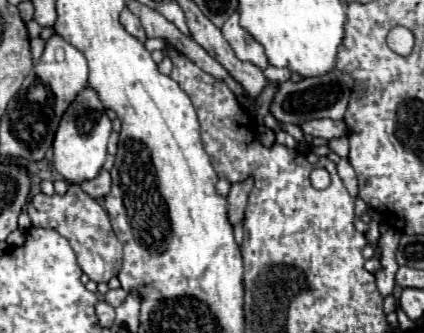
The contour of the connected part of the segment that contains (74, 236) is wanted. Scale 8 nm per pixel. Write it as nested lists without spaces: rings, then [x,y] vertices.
[[[70,185],[64,197],[60,195],[48,197],[44,193],[34,195],[34,199],[28,205],[28,215],[34,227],[52,227],[70,241],[76,253],[78,265],[92,281],[96,283],[110,281],[114,275],[118,275],[118,269],[122,263],[122,245],[112,231],[108,213],[90,195],[86,195],[78,185]]]

